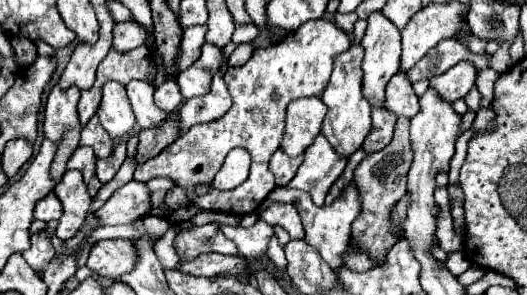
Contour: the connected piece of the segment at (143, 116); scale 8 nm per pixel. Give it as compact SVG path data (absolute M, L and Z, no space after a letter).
M132 80L126 84L128 98L132 104L132 110L136 114L136 122L140 128L156 128L160 126L168 114L154 104L154 86L142 80Z

